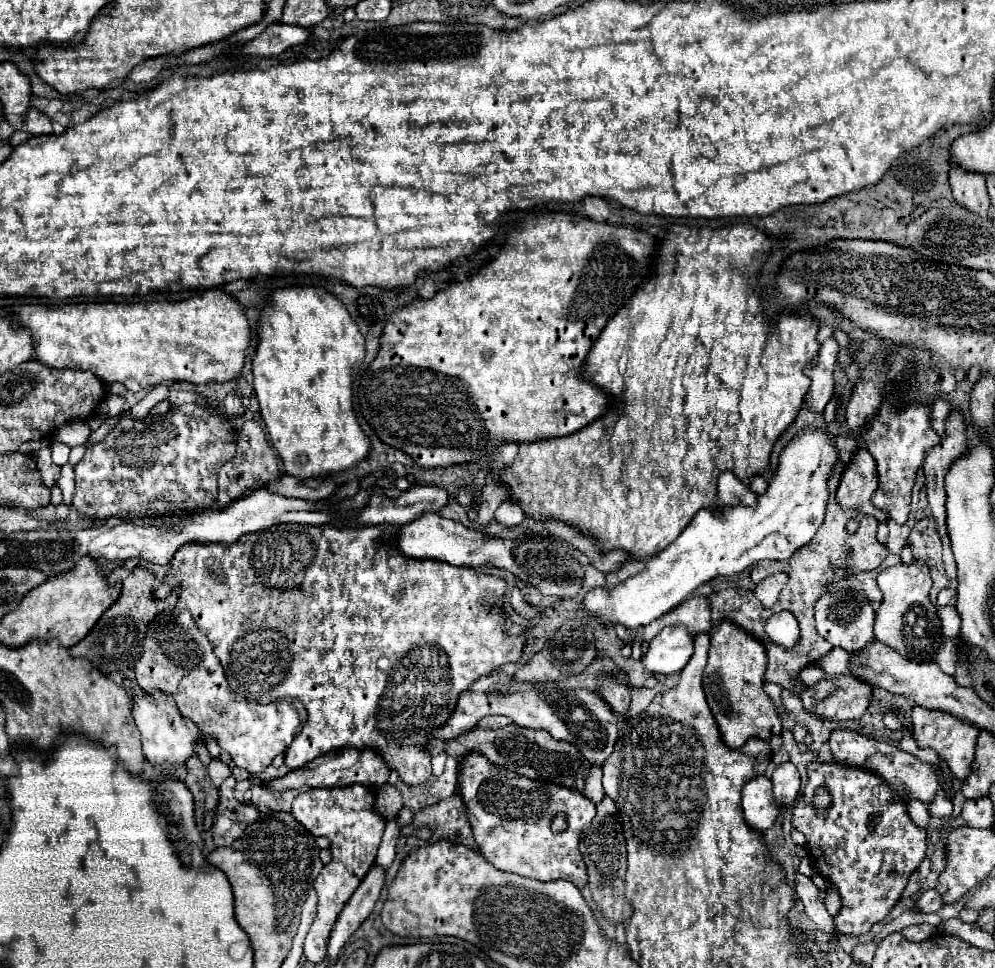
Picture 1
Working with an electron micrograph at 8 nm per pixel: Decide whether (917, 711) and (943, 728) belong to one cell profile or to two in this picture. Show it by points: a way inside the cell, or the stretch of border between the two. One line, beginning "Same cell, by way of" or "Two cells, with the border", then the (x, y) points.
Same cell, by way of (932, 716)

